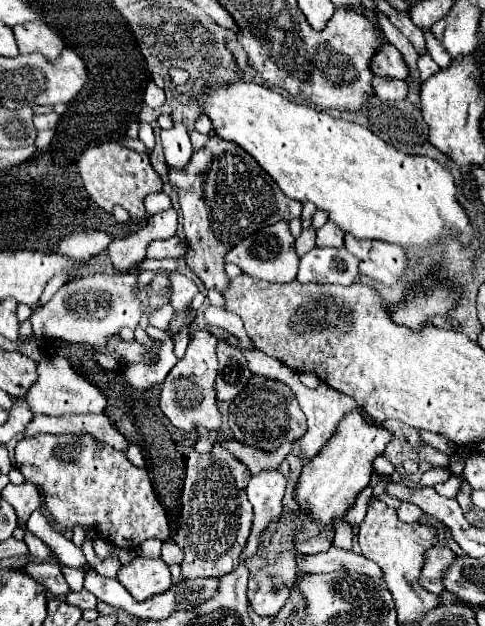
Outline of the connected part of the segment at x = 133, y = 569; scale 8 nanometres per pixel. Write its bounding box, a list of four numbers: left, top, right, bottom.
[116,557,170,601]

